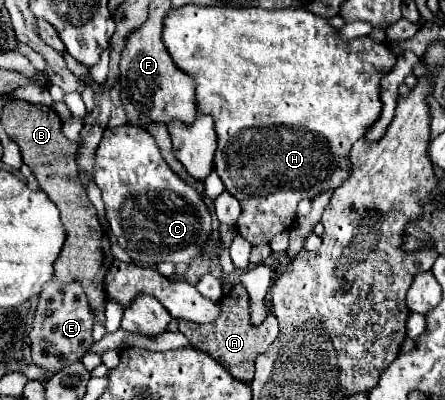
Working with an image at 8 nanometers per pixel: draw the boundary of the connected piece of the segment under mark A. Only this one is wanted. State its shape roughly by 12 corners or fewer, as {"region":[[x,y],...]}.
{"region":[[234,285],[214,323],[178,321],[192,347],[250,383],[254,361],[278,335],[268,307],[250,323],[244,285]]}

